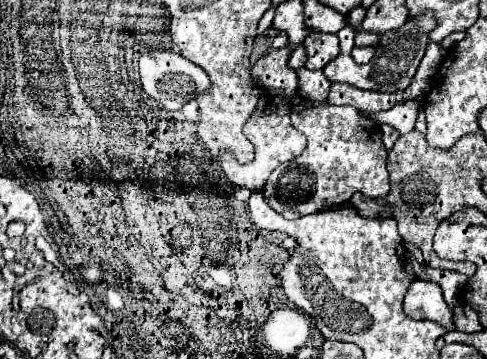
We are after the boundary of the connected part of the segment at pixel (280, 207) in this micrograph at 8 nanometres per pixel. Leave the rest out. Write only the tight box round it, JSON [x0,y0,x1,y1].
[263,98,391,218]

